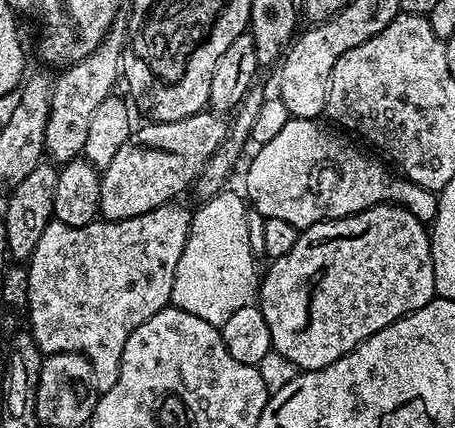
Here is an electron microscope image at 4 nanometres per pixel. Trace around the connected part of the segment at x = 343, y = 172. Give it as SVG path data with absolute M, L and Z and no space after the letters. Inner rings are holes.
M291 117L272 141L255 150L258 152L246 171L244 190L251 208L258 210L264 219L288 221L288 225L305 229L325 219L343 219L381 203L393 203L408 209L422 223L433 224L438 212L435 192L395 173L381 158L365 155L348 140L333 135L329 126L320 124L312 119Z

